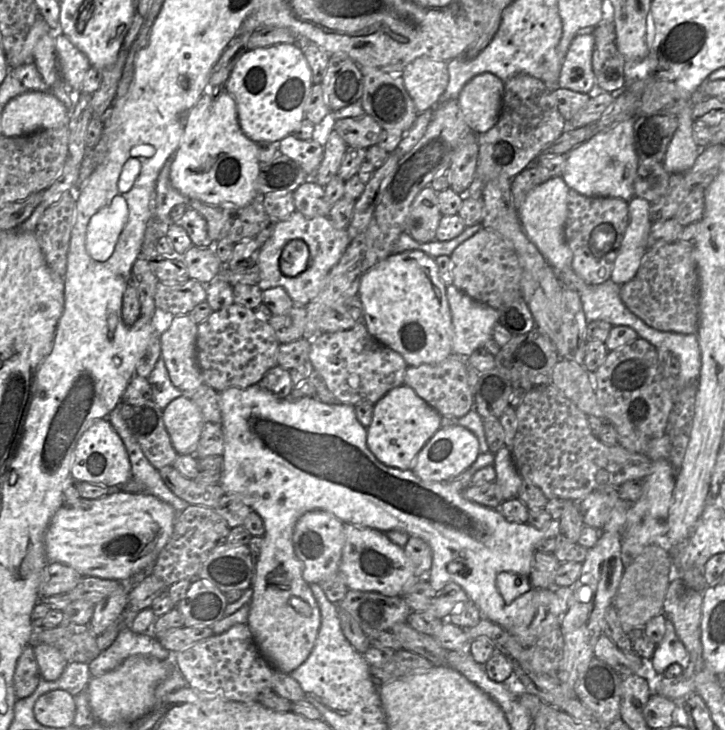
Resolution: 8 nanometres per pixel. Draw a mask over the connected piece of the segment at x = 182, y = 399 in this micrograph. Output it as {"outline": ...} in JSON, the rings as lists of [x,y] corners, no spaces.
{"outline":[[[182,395],[163,409],[163,421],[178,455],[194,455],[203,430],[203,417],[189,395]]]}

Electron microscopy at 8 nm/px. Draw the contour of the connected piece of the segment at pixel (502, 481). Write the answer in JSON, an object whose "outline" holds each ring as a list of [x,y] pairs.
{"outline":[[[502,447],[494,454],[493,467],[496,472],[496,483],[502,493],[502,500],[509,500],[517,497],[522,482],[514,464],[511,451],[508,447]]]}

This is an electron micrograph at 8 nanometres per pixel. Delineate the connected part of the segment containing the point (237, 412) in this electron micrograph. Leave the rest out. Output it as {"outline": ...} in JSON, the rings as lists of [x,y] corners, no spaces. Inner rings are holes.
{"outline":[[[259,384],[249,387],[230,387],[219,393],[219,405],[222,415],[222,430],[224,436],[224,466],[220,485],[225,494],[238,496],[253,511],[257,512],[263,519],[265,534],[263,536],[263,546],[259,556],[256,558],[256,573],[252,585],[253,596],[249,603],[250,611],[248,616],[248,626],[252,632],[255,645],[260,654],[274,668],[275,671],[290,674],[301,666],[311,654],[321,625],[321,613],[318,603],[310,589],[309,584],[302,577],[302,565],[294,551],[293,531],[298,519],[305,513],[313,510],[322,510],[333,514],[343,523],[353,524],[358,527],[376,529],[381,532],[398,530],[407,533],[409,536],[416,536],[426,541],[432,549],[432,565],[427,576],[427,581],[431,587],[439,591],[449,583],[459,585],[479,609],[486,614],[488,620],[503,627],[511,635],[523,633],[532,623],[537,609],[534,604],[534,596],[537,589],[530,582],[530,574],[533,566],[534,555],[538,550],[538,543],[541,541],[556,537],[560,534],[559,520],[552,519],[551,522],[537,529],[528,523],[518,524],[510,522],[500,513],[499,508],[490,508],[479,505],[466,499],[462,491],[456,491],[450,487],[447,482],[423,481],[414,474],[411,469],[402,470],[389,467],[381,463],[369,450],[367,446],[367,428],[365,428],[357,419],[354,406],[350,404],[338,403],[327,404],[321,402],[316,397],[305,396],[299,399],[280,398],[272,392],[264,389]],[[461,560],[462,571],[450,573],[449,564]]]}

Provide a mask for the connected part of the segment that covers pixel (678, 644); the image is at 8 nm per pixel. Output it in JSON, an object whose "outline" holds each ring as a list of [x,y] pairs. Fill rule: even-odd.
{"outline":[[[666,619],[666,631],[662,641],[657,644],[656,651],[650,662],[656,672],[664,674],[667,668],[674,664],[680,664],[687,672],[691,672],[693,664],[690,654],[680,638],[670,619]]]}

